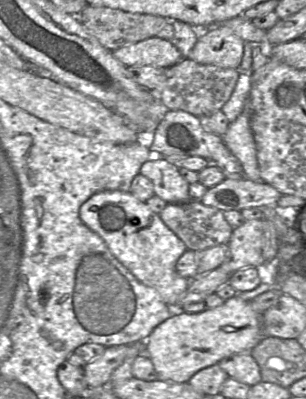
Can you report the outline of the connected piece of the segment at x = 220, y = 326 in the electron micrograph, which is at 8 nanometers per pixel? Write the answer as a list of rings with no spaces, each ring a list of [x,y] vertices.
[[[235,295],[222,305],[200,313],[175,311],[160,323],[143,343],[144,353],[151,359],[159,380],[188,382],[199,370],[217,364],[221,359],[238,353],[250,353],[262,339],[262,314],[255,312],[250,304]]]

